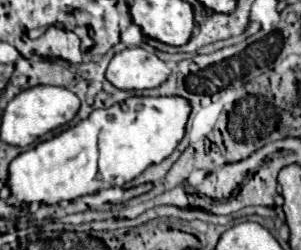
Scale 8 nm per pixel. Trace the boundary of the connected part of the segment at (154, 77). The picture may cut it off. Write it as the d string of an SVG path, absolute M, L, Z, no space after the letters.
M128 47L116 53L106 69L106 79L124 91L158 87L168 79L168 75L168 65L154 53L140 47Z

